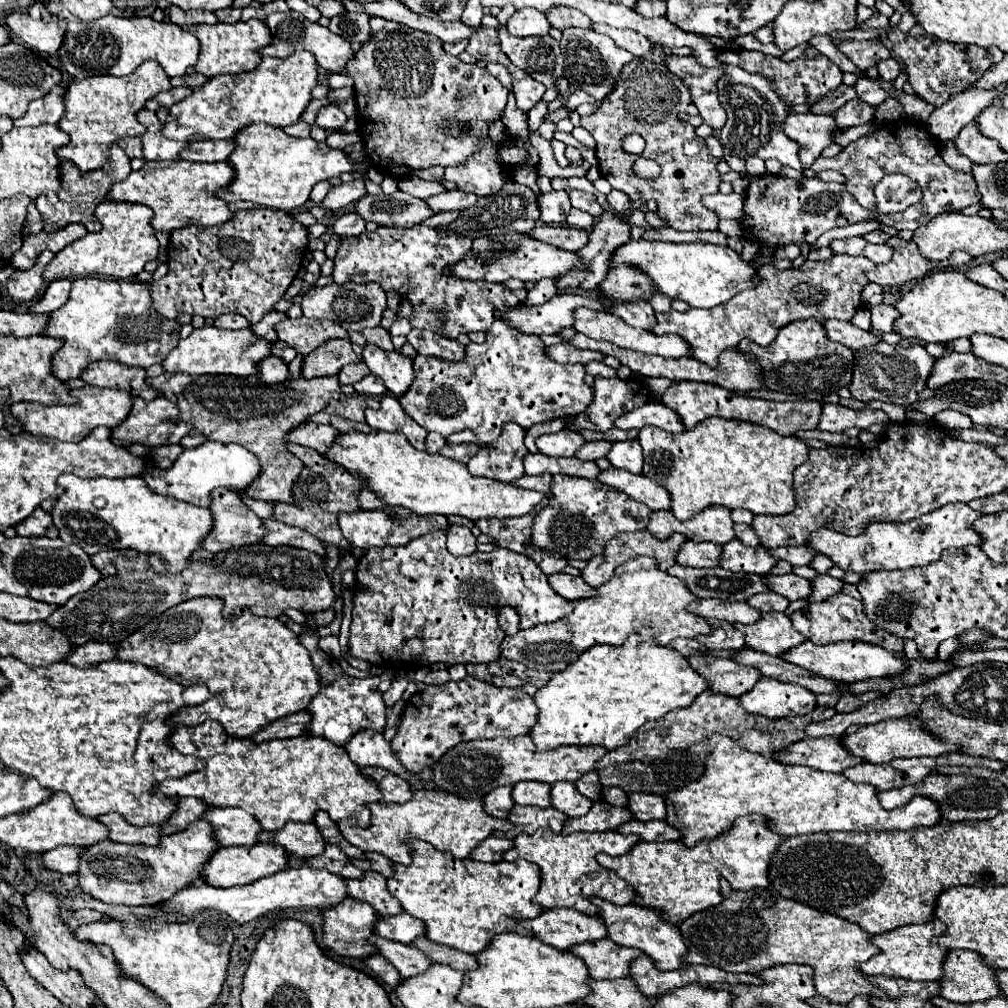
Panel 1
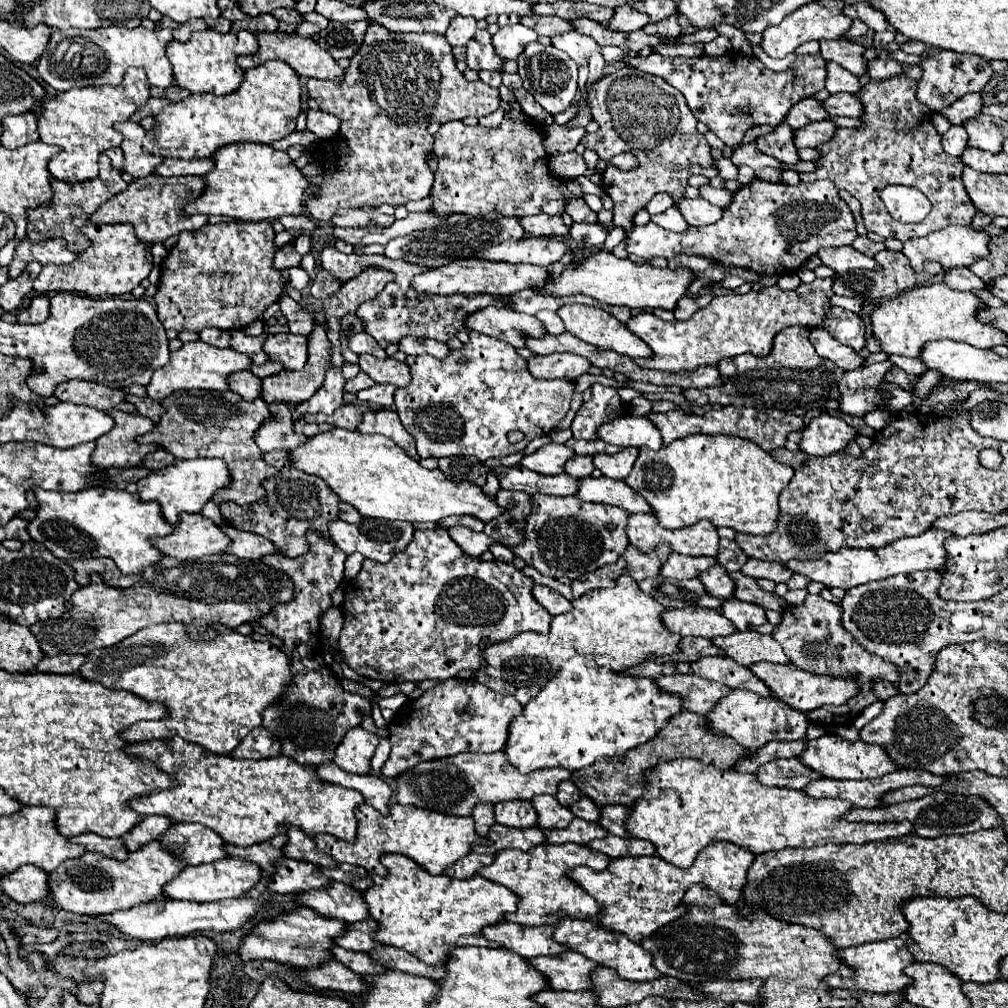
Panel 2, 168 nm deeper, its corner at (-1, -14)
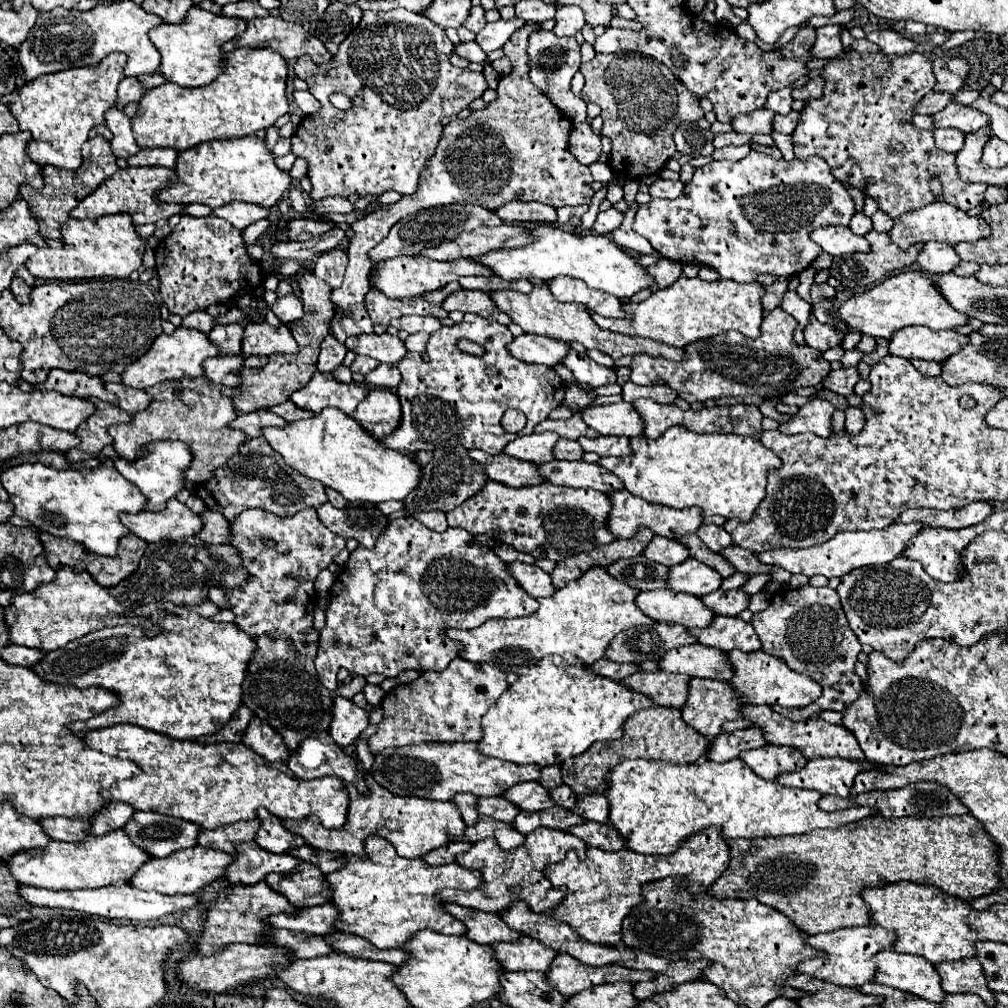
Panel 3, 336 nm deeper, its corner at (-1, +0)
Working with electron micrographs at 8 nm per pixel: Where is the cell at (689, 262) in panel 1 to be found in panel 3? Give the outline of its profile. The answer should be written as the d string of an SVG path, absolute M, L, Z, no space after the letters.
M536 227L534 233L538 233L538 243L526 245L526 249L502 249L488 253L486 257L478 257L478 261L482 259L482 263L490 265L490 269L494 269L502 279L554 279L558 275L568 275L582 279L588 287L612 293L618 299L630 299L656 283L646 267L640 265L638 257L628 255L604 235L588 233L582 237L558 227Z

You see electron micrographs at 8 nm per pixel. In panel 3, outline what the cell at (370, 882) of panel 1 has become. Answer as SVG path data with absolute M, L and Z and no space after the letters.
M302 863L294 873L270 873L266 883L286 895L292 905L314 907L330 903L330 885L318 865Z

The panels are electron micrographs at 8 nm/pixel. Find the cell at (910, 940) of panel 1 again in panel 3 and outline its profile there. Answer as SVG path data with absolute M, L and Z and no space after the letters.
M868 925L868 927L852 927L852 929L838 929L830 933L818 933L806 937L806 943L812 945L814 949L826 951L826 957L814 957L808 961L802 961L800 973L806 971L806 975L824 979L836 985L846 985L846 987L860 987L864 983L874 981L876 975L876 963L872 961L876 953L884 949L892 949L896 943L896 933L892 929L886 931L882 925Z

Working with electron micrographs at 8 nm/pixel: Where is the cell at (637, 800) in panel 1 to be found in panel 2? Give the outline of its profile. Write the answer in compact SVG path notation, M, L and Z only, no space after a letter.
M610 805L610 807L602 807L602 815L600 815L600 827L604 827L608 833L616 835L616 837L630 837L630 833L624 829L624 821L628 817L630 809L628 807L620 807L620 805Z

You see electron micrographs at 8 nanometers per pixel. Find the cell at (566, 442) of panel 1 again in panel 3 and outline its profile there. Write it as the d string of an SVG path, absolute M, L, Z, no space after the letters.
M544 431L540 435L532 433L526 437L518 437L516 441L510 441L510 445L506 445L504 453L518 457L518 459L524 459L524 461L532 461L536 465L542 465L542 463L554 461L552 449L558 439L560 439L560 435L550 433L550 431Z

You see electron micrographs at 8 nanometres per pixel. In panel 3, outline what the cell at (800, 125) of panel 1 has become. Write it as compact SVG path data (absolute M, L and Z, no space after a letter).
M760 109L758 113L734 117L732 127L738 133L748 133L748 135L770 135L772 133L772 123L774 123L774 113L770 109Z

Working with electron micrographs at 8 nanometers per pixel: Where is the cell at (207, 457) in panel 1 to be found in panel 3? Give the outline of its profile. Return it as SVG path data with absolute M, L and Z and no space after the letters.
M154 441L152 445L148 445L146 457L136 459L134 463L128 463L126 459L116 459L114 467L142 491L142 495L148 501L146 511L162 511L166 503L184 489L186 471L190 469L192 459L194 455L190 451L190 445L182 441Z

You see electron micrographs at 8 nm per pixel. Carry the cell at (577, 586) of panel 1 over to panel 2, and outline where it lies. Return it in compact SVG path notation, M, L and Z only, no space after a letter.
M534 585L532 595L550 615L560 615L560 613L566 613L566 611L572 609L568 599L564 599L558 591L554 591L554 589L546 587L546 585Z

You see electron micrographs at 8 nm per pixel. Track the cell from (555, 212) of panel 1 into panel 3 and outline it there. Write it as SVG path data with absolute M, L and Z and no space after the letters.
M536 201L526 203L510 203L502 205L502 209L496 211L506 223L554 223L558 219L556 209L552 205L542 205Z

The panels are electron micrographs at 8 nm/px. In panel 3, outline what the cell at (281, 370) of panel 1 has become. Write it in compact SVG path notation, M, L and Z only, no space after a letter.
M212 357L206 361L206 377L214 383L224 383L228 387L238 387L242 381L240 369L244 367L244 357Z

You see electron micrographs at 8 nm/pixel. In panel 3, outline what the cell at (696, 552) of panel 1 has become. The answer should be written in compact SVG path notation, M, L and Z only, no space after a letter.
M654 535L650 545L646 547L644 555L654 563L662 563L662 565L672 567L672 565L680 565L682 561L686 561L690 557L690 551L686 545L682 545L674 539Z

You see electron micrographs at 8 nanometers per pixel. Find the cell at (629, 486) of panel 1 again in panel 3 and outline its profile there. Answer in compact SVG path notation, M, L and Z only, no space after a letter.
M554 459L546 465L540 465L540 473L546 477L546 481L554 485L564 485L564 487L588 487L600 493L624 489L624 483L614 473L586 461Z

